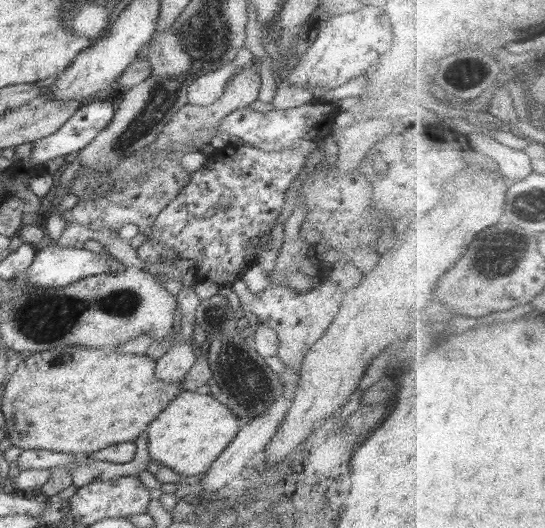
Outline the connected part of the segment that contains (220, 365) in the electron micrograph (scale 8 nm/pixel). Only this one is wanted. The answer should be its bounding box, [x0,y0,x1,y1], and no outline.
[196,293,284,419]

